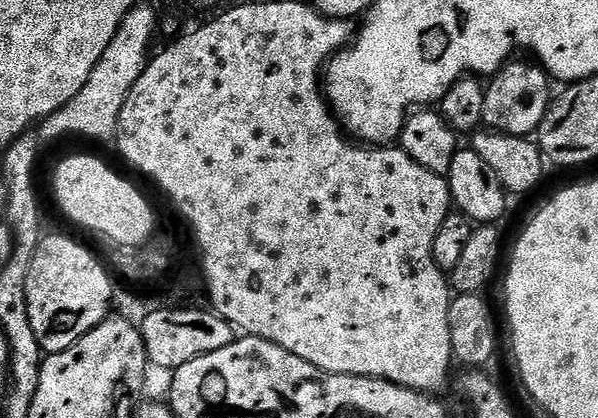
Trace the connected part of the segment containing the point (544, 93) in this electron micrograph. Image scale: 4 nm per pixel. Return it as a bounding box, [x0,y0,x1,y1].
[482,63,554,138]

